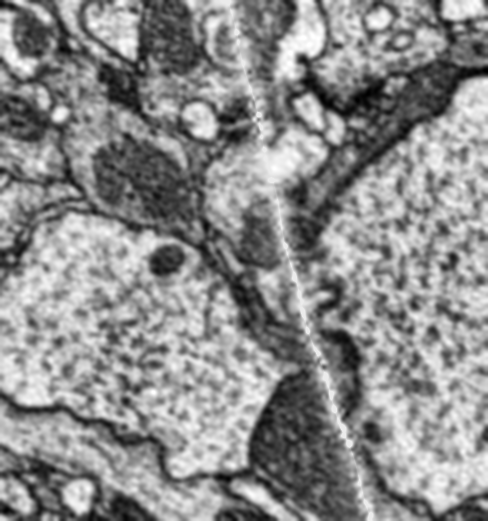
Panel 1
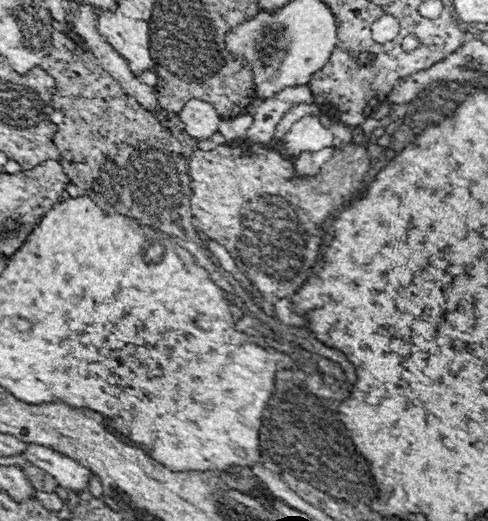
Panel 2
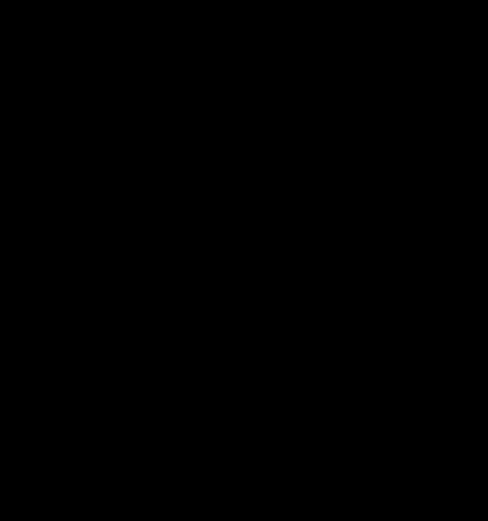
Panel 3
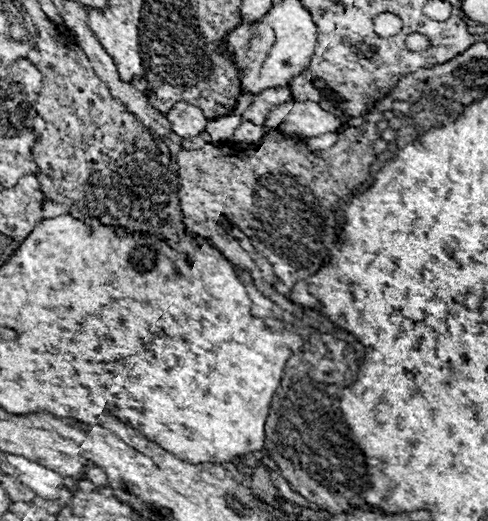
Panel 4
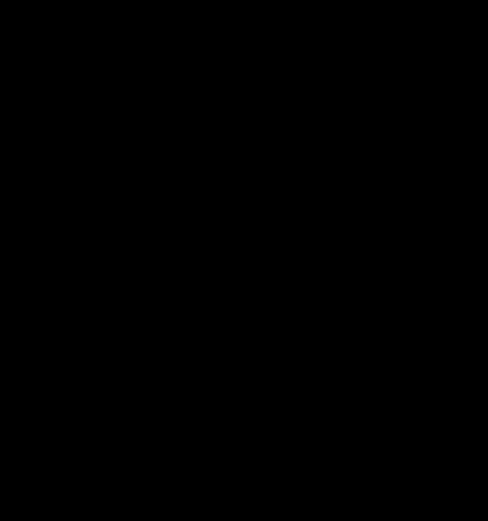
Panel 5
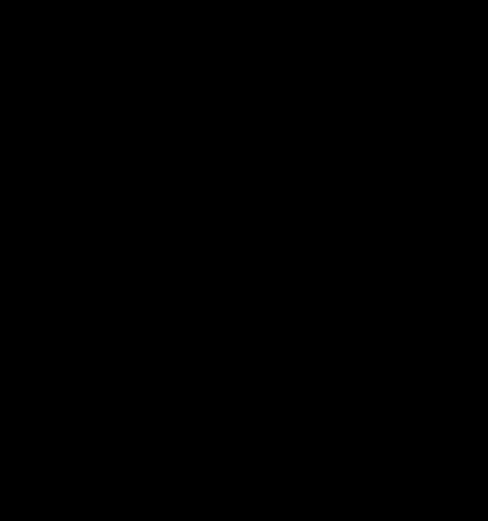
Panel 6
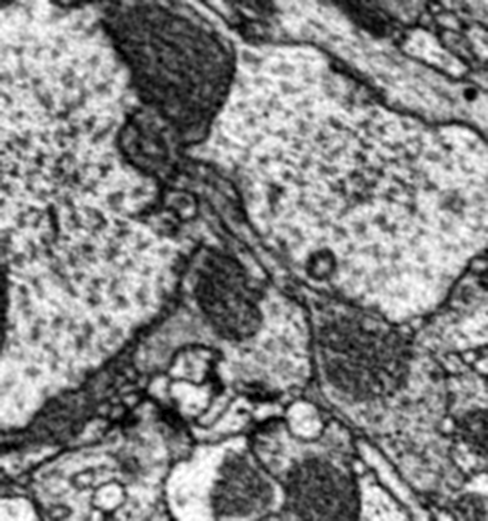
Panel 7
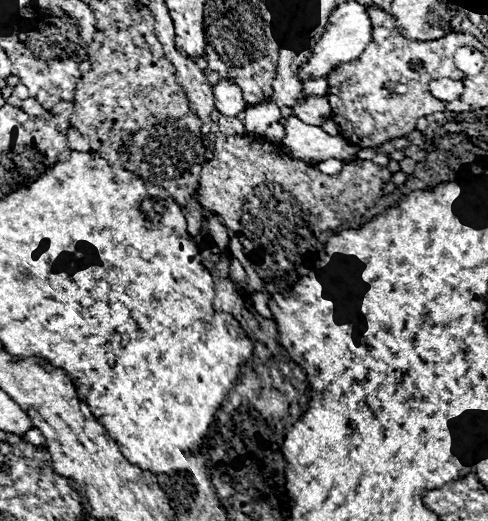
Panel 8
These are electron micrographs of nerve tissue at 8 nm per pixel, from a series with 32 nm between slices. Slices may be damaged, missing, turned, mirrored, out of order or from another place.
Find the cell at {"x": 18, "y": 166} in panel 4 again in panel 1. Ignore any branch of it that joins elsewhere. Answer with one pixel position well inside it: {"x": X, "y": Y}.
{"x": 11, "y": 131}

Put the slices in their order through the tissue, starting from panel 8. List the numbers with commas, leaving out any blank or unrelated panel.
8, 4, 2, 7, 1

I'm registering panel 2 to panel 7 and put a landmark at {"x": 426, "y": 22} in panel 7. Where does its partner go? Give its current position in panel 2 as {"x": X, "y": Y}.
{"x": 72, "y": 501}

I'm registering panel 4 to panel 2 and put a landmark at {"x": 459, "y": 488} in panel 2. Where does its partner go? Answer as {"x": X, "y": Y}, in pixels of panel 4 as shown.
{"x": 467, "y": 482}

